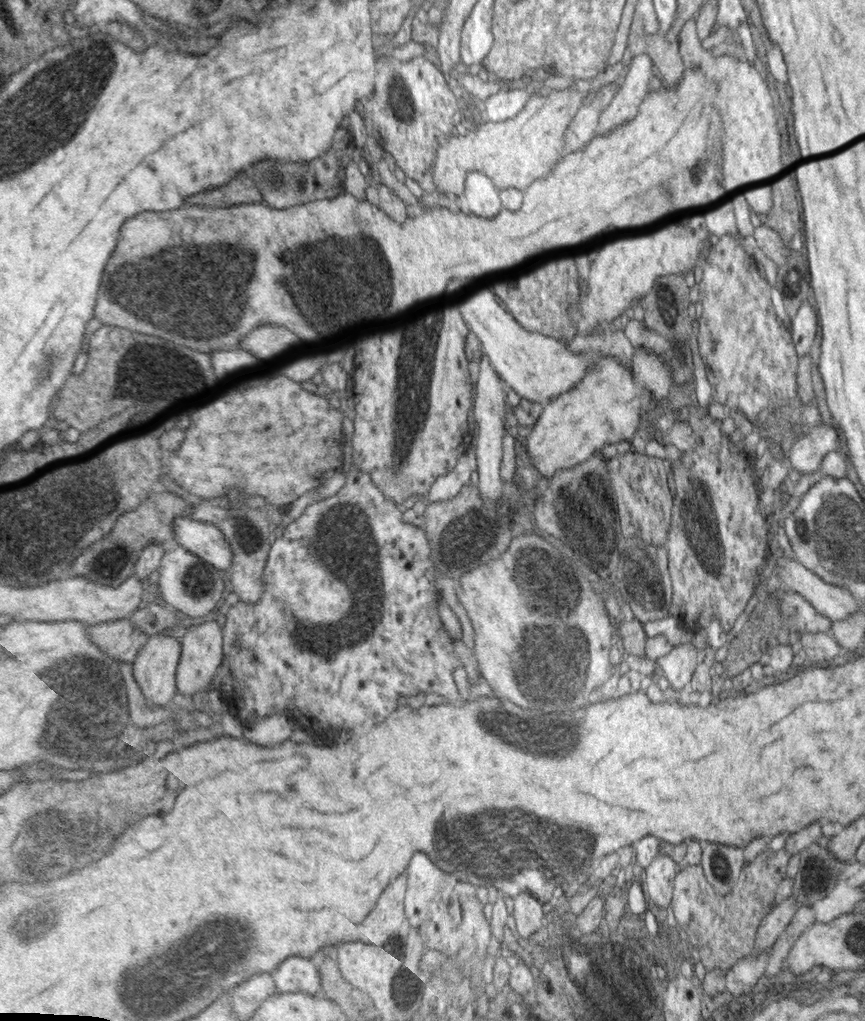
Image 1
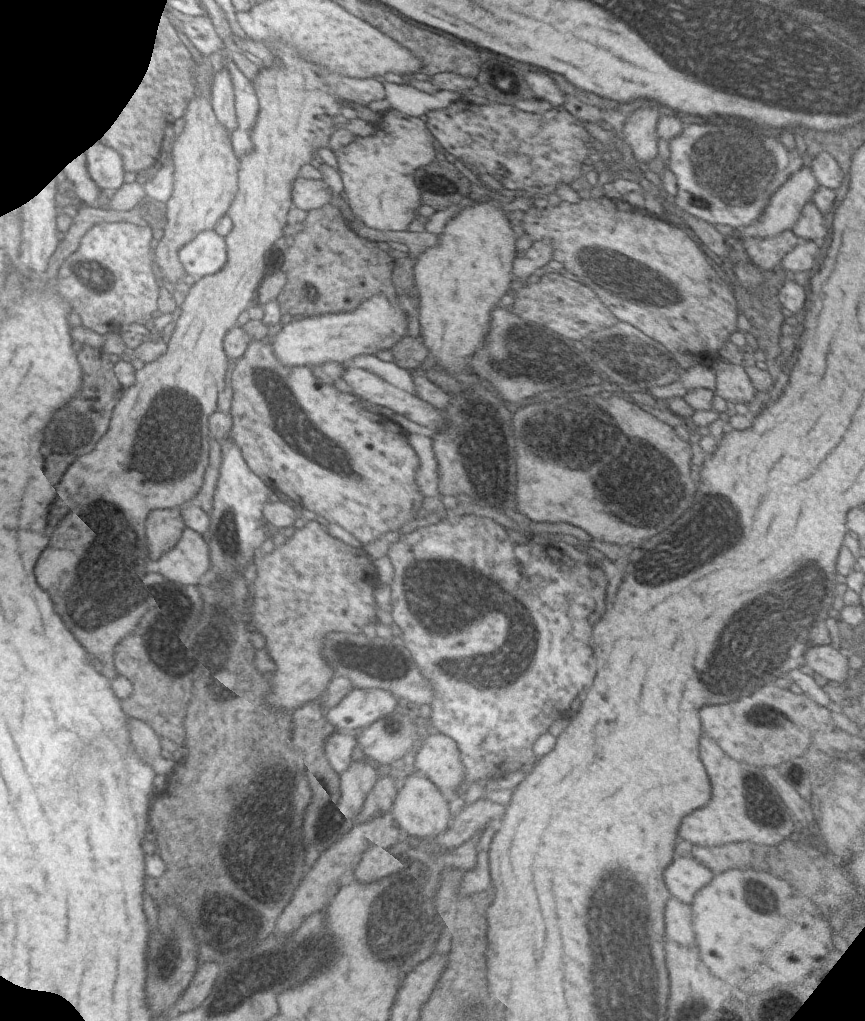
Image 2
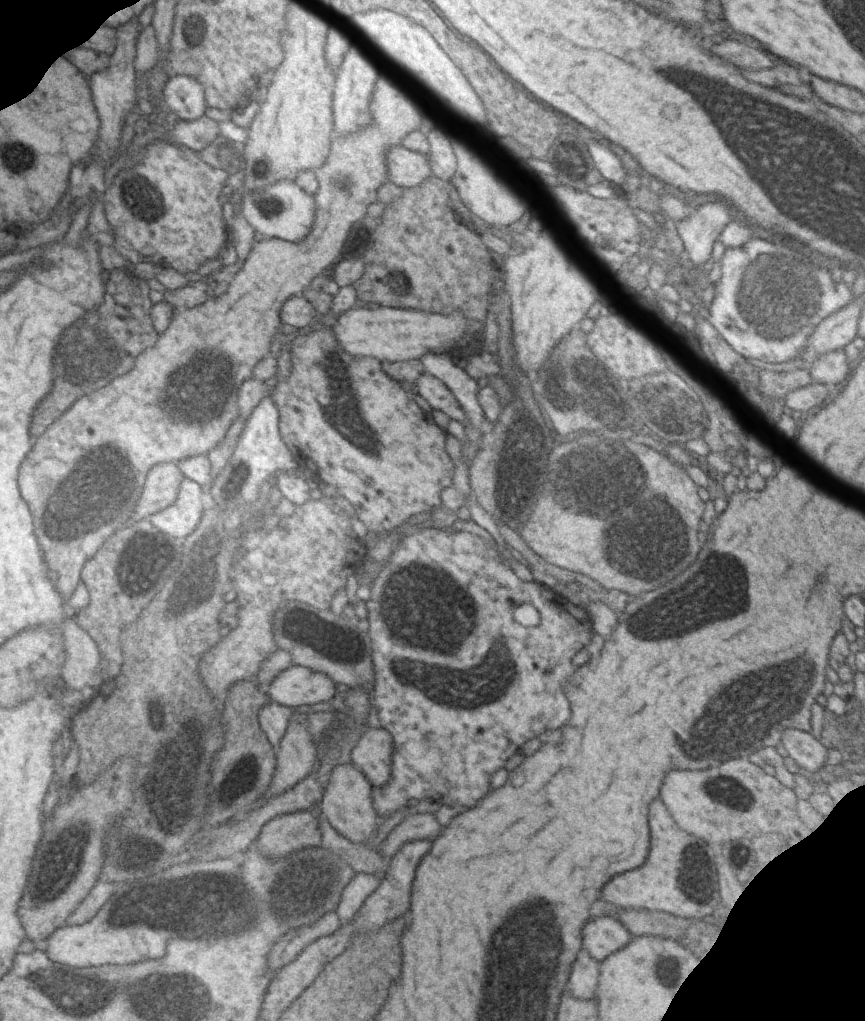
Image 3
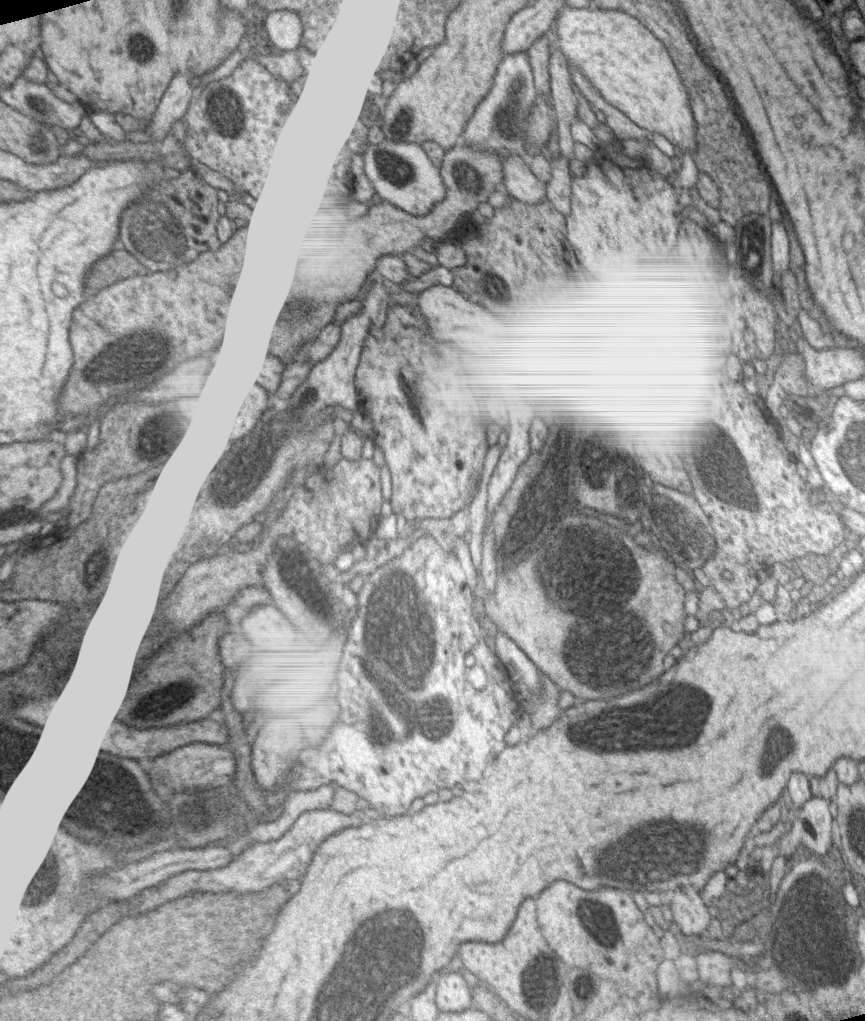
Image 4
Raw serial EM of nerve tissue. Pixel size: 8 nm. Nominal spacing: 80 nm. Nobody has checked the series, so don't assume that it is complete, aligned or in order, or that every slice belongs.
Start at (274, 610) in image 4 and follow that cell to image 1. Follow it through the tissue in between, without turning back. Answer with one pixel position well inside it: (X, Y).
(206, 542)

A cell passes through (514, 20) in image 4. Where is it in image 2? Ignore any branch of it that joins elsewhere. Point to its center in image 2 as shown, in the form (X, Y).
(222, 99)

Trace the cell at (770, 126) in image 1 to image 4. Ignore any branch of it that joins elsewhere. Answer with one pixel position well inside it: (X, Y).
(631, 70)

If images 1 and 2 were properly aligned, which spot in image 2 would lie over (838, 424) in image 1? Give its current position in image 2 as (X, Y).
(640, 106)

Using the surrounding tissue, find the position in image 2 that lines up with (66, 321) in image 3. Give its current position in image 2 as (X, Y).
(42, 403)

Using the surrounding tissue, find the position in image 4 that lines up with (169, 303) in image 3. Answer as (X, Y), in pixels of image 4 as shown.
(232, 211)

